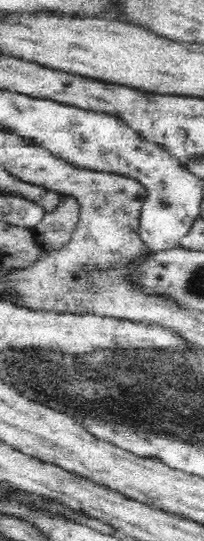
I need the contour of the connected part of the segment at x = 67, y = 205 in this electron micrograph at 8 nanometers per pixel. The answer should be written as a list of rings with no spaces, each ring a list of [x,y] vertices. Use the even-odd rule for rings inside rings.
[[[62,194],[54,210],[43,216],[43,219],[32,231],[36,241],[41,241],[44,251],[56,250],[67,245],[80,222],[81,204],[73,196]]]

